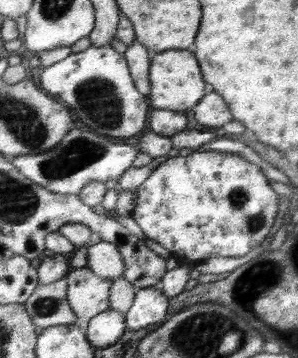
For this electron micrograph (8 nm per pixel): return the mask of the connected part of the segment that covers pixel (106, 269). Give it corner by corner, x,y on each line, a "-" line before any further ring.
105,240
88,244
87,267
102,277
115,280
123,278
124,262
116,243

